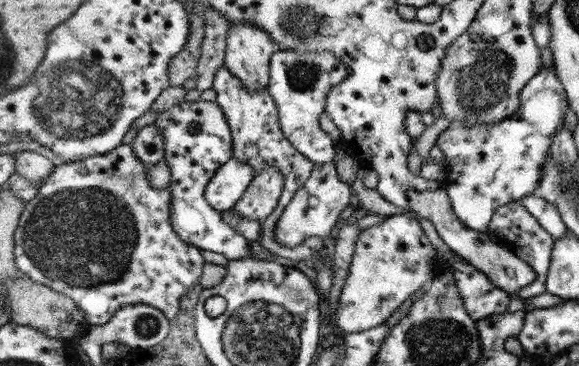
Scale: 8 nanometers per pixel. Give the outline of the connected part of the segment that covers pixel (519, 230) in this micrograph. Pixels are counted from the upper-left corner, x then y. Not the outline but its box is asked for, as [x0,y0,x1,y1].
[490,201,554,299]

